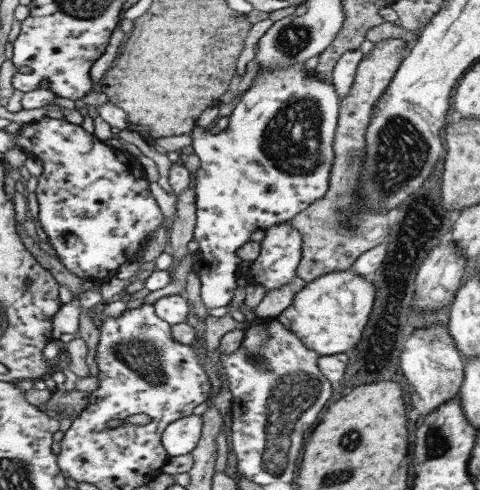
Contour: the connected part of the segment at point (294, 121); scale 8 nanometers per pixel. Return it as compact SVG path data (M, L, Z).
M291 64L282 68L275 68L270 72L264 74L257 74L256 80L246 89L239 97L239 101L231 115L229 115L229 123L226 129L206 130L195 125L192 133L191 146L195 155L199 158L199 167L194 174L195 184L193 189L195 192L195 217L194 230L192 239L197 241L198 250L196 255L196 268L200 271L198 276L200 281L200 300L207 310L215 309L215 307L226 307L233 297L235 291L235 280L237 279L236 272L242 269L240 266L241 260L236 257L236 250L241 247L243 243L249 241L249 235L257 229L266 230L268 227L275 225L282 221L289 221L295 217L302 209L311 205L314 201L321 199L324 192L328 188L328 181L330 176L330 169L334 158L334 151L332 150L332 143L334 138L334 131L338 117L338 102L337 94L333 90L331 81L324 82L315 76L315 71L306 76L303 70L303 64Z

